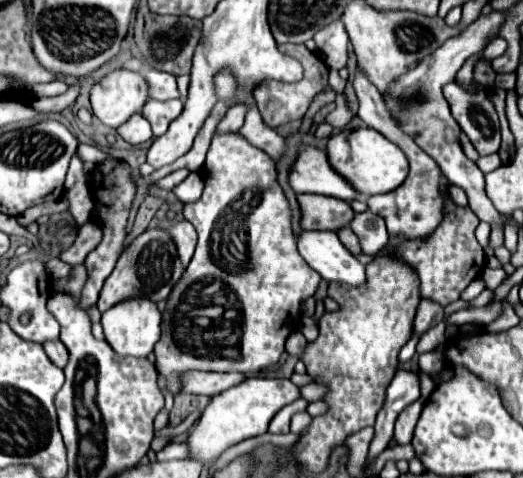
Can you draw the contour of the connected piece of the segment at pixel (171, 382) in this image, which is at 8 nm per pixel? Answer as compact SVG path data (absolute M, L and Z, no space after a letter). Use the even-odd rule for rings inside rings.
M216 133L206 155L202 179L204 193L200 199L184 203L184 219L196 227L198 245L188 269L166 301L162 313L162 337L154 349L156 371L166 379L166 391L172 395L182 393L180 377L188 371L258 373L264 367L278 363L286 339L298 327L302 303L314 297L322 281L298 253L298 233L292 229L292 209L278 183L276 165L266 151L248 143L240 133ZM228 241L238 243L232 247ZM240 241L244 241L246 251L240 249Z

